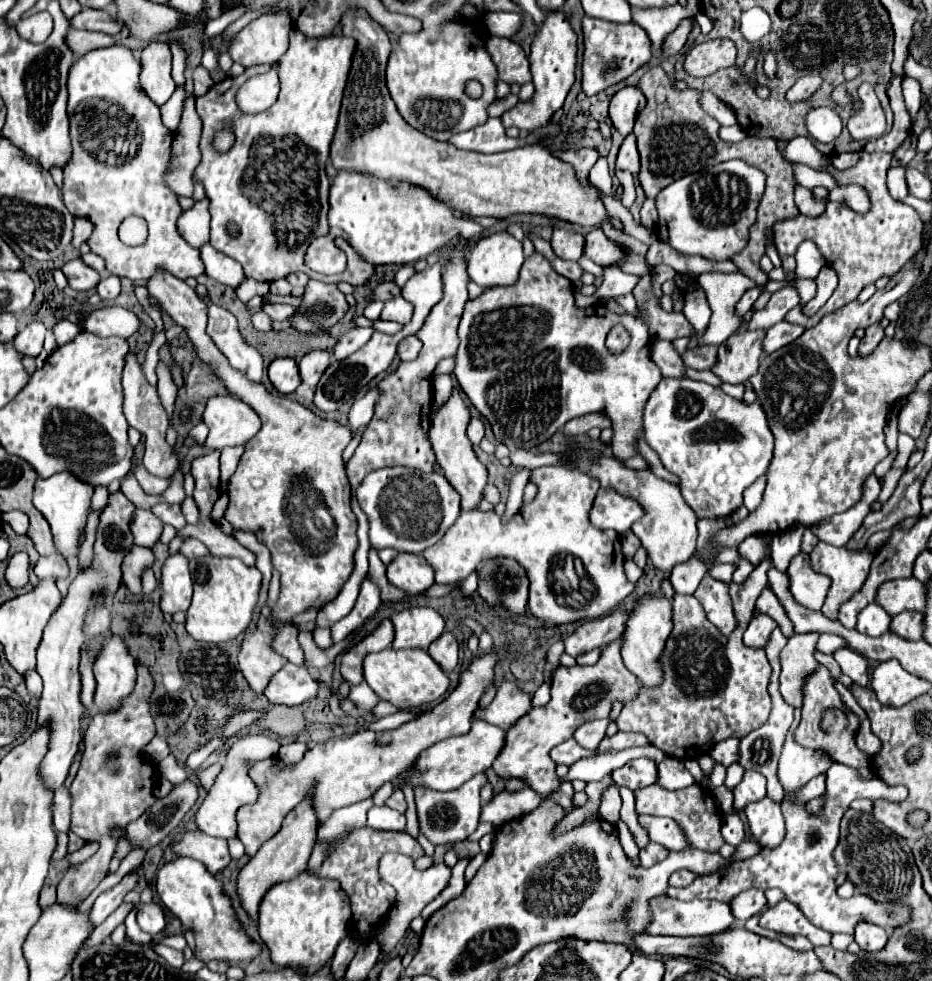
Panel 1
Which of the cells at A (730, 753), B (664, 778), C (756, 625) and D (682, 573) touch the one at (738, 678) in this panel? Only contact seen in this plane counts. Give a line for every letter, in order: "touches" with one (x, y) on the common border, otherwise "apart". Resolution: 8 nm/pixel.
A: touches (721, 741)
B: touches (675, 757)
C: touches (743, 634)
D: touches (683, 594)

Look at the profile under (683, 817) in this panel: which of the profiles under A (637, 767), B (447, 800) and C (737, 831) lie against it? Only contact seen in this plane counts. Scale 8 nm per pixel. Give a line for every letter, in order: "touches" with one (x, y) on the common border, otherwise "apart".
A: touches (646, 786)
B: apart
C: touches (720, 829)

